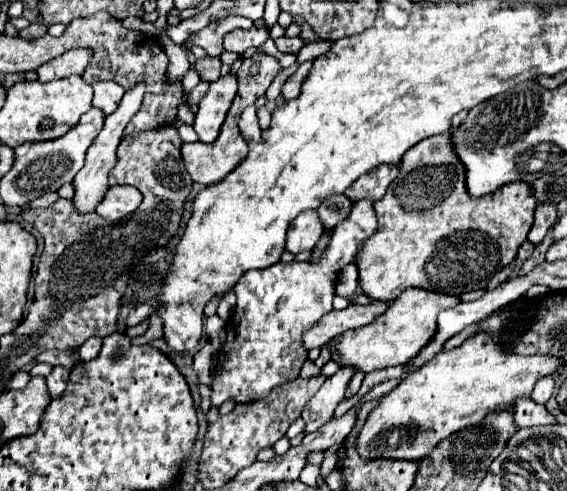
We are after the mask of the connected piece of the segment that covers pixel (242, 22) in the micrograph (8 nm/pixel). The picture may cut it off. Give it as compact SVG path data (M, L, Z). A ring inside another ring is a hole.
M226 17L226 19L218 19L218 21L214 21L214 23L210 23L208 27L204 27L204 29L200 29L200 31L196 31L196 33L192 33L188 39L186 39L186 53L188 53L188 61L190 63L194 63L194 55L192 55L192 51L190 51L190 47L194 47L194 45L198 45L198 47L202 47L208 55L220 55L222 51L224 51L224 47L222 47L222 39L224 39L224 35L228 33L228 31L232 31L232 29L248 29L250 25L254 25L254 21L250 21L250 19L246 19L246 17Z

